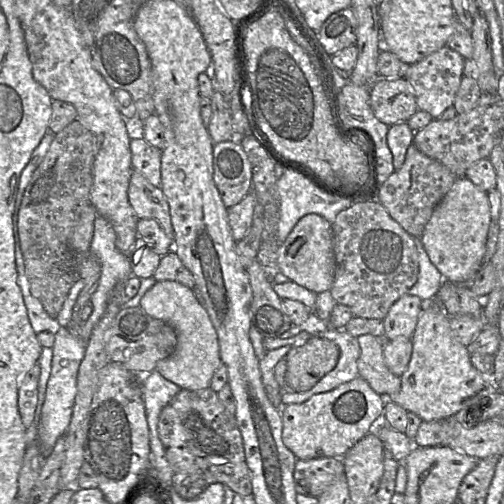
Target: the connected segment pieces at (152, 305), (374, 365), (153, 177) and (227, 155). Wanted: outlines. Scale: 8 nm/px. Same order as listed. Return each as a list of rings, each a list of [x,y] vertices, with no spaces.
[[[158,281],[144,294],[140,307],[151,317],[173,327],[177,335],[176,349],[168,358],[159,361],[155,370],[181,389],[210,387],[214,373],[222,365],[219,342],[209,314],[197,300],[194,291],[176,281]]]
[[[370,334],[360,335],[357,339],[360,346],[358,376],[366,380],[370,387],[384,398],[398,393],[401,380],[385,365],[380,339]]]
[[[134,134],[130,151],[133,169],[161,189],[161,150],[148,143],[141,134]]]
[[[226,140],[213,146],[213,178],[226,208],[237,205],[252,191],[252,164],[240,143]]]

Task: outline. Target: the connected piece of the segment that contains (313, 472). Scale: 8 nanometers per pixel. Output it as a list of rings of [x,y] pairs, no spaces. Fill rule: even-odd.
[[[341,458],[297,459],[294,469],[296,492],[318,498],[344,473],[344,465]]]

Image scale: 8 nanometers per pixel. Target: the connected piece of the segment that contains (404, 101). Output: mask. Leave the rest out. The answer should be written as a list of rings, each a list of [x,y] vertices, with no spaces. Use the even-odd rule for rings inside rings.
[[[379,78],[371,86],[369,94],[374,115],[388,126],[407,123],[419,110],[406,78]]]

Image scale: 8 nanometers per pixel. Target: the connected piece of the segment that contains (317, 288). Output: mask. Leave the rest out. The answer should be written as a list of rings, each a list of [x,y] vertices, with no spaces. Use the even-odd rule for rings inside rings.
[[[318,214],[302,217],[278,248],[277,268],[266,270],[269,275],[281,272],[291,281],[315,294],[330,291],[335,277],[332,223]]]

